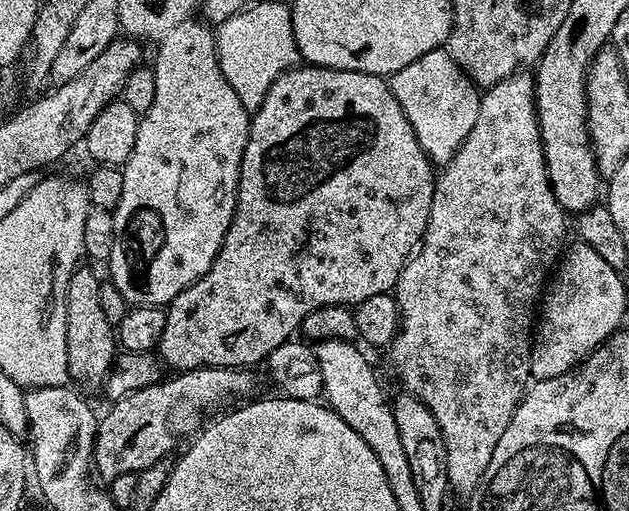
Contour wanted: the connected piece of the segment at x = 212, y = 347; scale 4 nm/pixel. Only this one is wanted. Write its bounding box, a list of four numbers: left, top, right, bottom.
[157,64,437,372]

